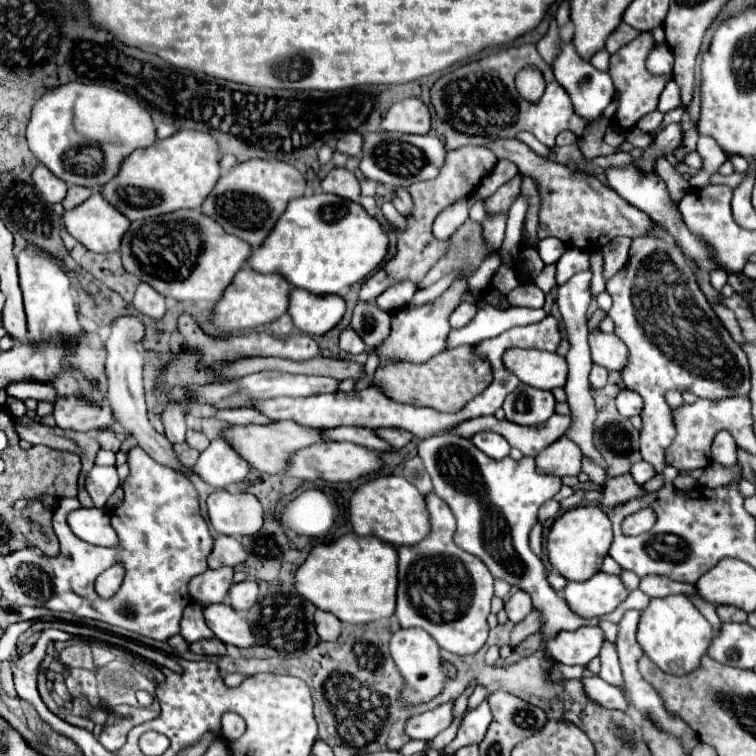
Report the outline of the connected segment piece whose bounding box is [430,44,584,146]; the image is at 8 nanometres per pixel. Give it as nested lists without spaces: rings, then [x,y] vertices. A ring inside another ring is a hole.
[[[526,44],[526,46],[510,46],[510,48],[504,48],[496,54],[490,54],[486,58],[480,58],[480,60],[474,60],[454,72],[448,72],[444,76],[438,78],[438,82],[432,86],[430,90],[430,104],[434,108],[434,114],[446,122],[450,122],[450,126],[456,130],[456,132],[462,132],[462,134],[468,134],[468,136],[484,136],[484,138],[516,138],[520,132],[530,132],[534,134],[538,140],[542,140],[542,144],[546,146],[554,146],[554,140],[560,132],[564,130],[570,130],[574,132],[576,136],[582,136],[584,132],[584,120],[580,120],[576,114],[574,114],[574,108],[572,108],[572,102],[568,100],[568,94],[564,92],[564,88],[560,88],[556,84],[556,78],[552,74],[552,68],[540,58],[540,54],[536,52],[536,46],[534,44]],[[528,66],[534,66],[542,72],[544,80],[546,80],[546,90],[544,90],[544,96],[538,100],[538,102],[528,102],[524,100],[518,90],[516,90],[516,74]]]

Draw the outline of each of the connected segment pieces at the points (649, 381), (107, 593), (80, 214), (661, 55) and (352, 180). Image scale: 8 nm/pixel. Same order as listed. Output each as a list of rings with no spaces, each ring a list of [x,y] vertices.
[[[656,224],[652,234],[634,238],[626,266],[606,282],[606,290],[614,300],[608,312],[616,326],[614,332],[632,352],[632,364],[628,364],[622,380],[626,388],[636,390],[644,400],[640,414],[640,454],[656,472],[662,472],[664,452],[676,436],[672,410],[664,400],[664,392],[686,390],[708,400],[748,396],[748,358],[702,294],[694,268],[688,268],[688,260]]]
[[[116,564],[114,568],[109,568],[101,573],[96,578],[96,592],[100,598],[112,598],[120,584],[122,584],[122,576],[124,576],[124,570],[120,568],[120,564]]]
[[[98,190],[84,204],[66,210],[62,222],[68,234],[90,252],[116,252],[130,224],[126,216],[102,200]]]
[[[656,44],[650,52],[648,70],[652,70],[652,74],[672,74],[672,52],[666,44]]]
[[[334,168],[324,180],[322,180],[322,190],[342,196],[346,200],[358,202],[360,198],[360,184],[352,172],[346,168]]]

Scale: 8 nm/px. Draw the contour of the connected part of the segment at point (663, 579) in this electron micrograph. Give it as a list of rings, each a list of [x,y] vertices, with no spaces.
[[[644,576],[640,580],[640,590],[652,598],[664,598],[670,594],[696,594],[692,584],[674,582],[668,576]]]

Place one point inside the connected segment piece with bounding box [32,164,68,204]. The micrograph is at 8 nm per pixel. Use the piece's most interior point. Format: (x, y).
(53, 189)

